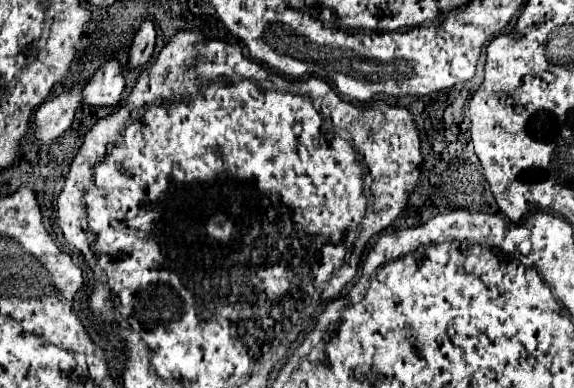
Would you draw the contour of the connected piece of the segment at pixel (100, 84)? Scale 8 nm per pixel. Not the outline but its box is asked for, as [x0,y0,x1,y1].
[84,60,124,106]

